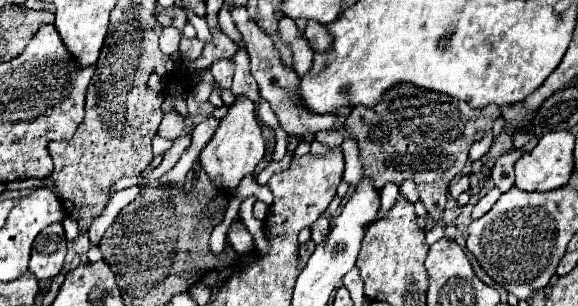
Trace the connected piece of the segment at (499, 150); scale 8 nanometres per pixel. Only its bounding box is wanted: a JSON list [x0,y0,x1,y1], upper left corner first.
[483,130,513,166]

